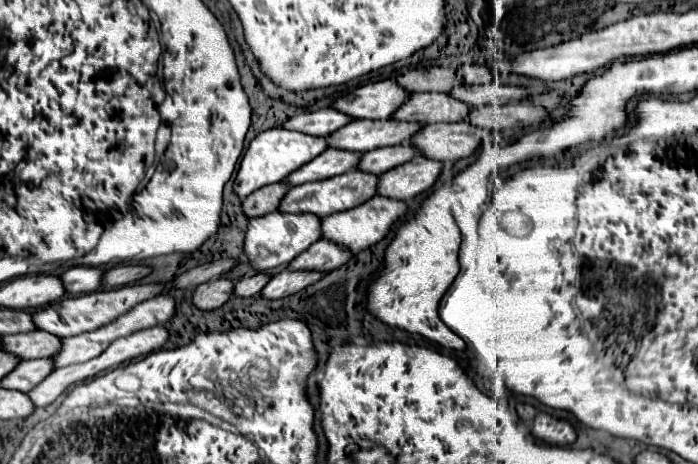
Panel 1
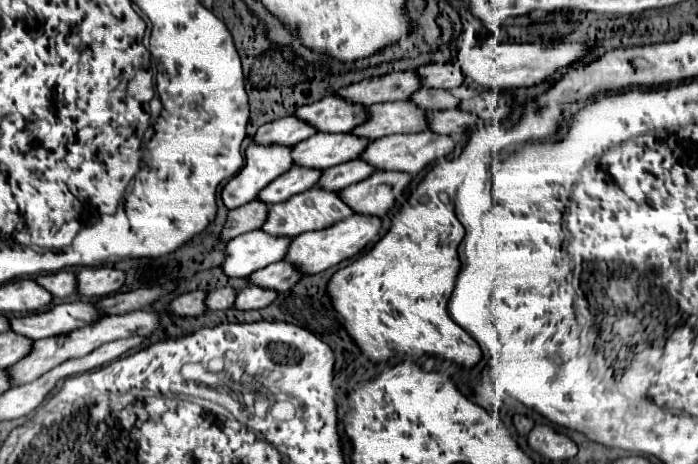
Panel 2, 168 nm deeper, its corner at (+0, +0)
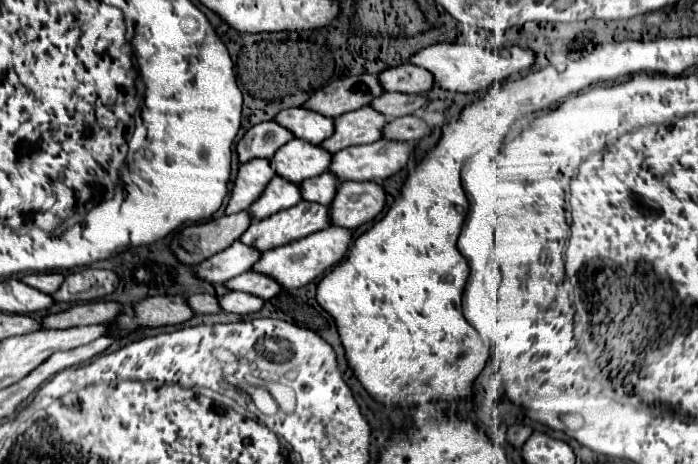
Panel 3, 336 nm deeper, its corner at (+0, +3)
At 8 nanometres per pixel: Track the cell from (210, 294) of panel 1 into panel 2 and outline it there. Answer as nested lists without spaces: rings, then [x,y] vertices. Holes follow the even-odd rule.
[[[204,291],[184,293],[184,295],[176,297],[168,305],[168,313],[174,315],[174,317],[196,317],[196,315],[202,315],[206,311],[204,299],[206,299],[206,293]]]

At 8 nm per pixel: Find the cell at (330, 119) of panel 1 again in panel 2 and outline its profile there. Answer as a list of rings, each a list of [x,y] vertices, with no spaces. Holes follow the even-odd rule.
[[[290,115],[290,117],[276,119],[272,123],[262,125],[256,131],[256,135],[252,137],[252,141],[256,145],[284,145],[284,147],[292,147],[292,145],[312,137],[314,133],[316,131],[308,123],[304,123],[304,121],[300,121],[300,119]]]

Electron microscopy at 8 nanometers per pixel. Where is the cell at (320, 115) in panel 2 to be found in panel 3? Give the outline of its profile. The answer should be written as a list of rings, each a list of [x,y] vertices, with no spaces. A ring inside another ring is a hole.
[[[286,108],[274,120],[280,120],[296,138],[308,140],[312,144],[322,144],[334,132],[334,118],[322,116],[308,108]]]

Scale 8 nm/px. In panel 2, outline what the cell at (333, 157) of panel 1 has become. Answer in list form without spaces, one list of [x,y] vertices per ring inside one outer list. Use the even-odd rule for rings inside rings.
[[[292,167],[286,173],[282,173],[280,177],[276,177],[270,185],[266,185],[258,193],[258,199],[266,205],[288,201],[292,195],[312,189],[316,185],[316,181],[320,179],[320,173],[322,171],[312,171],[306,167]]]

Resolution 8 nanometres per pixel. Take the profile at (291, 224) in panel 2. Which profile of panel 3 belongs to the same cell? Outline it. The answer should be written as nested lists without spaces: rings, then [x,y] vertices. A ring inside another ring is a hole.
[[[300,200],[296,206],[288,208],[288,210],[280,210],[276,212],[276,216],[268,216],[264,220],[254,220],[250,224],[250,228],[240,236],[240,240],[248,246],[254,246],[258,248],[260,252],[266,252],[266,250],[272,250],[276,246],[282,246],[282,244],[288,244],[292,240],[298,240],[298,238],[304,238],[308,234],[314,234],[318,230],[324,230],[328,228],[332,222],[330,222],[330,206],[324,206],[324,204],[316,204],[316,202],[308,202],[308,200]]]

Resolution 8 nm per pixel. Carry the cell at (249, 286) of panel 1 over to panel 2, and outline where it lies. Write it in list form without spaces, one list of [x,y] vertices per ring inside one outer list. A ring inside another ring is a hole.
[[[222,287],[222,289],[208,293],[206,307],[212,311],[224,311],[234,305],[234,299],[236,299],[236,291],[232,287]]]

